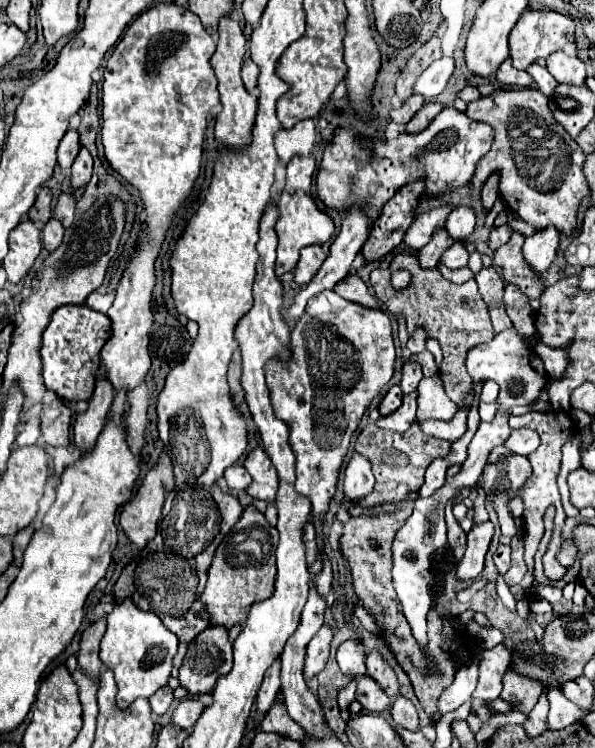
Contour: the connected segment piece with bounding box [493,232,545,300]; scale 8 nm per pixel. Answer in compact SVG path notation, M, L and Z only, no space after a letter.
M513 232L511 240L495 250L493 264L501 268L505 282L515 284L529 300L539 300L545 286L541 282L541 274L527 266L527 260L523 258L523 242L525 236L521 232Z

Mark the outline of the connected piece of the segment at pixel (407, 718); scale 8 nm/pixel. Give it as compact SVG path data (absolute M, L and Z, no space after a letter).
M399 696L399 698L393 702L393 706L391 706L391 716L393 716L395 724L399 724L399 726L403 726L403 728L407 728L407 730L419 730L417 710L415 710L415 706L413 706L407 698Z

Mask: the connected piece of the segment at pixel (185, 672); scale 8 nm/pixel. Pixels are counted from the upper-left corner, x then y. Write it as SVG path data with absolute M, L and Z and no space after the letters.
M211 626L187 648L179 670L179 682L191 694L205 694L215 688L215 680L233 666L233 646L225 626Z

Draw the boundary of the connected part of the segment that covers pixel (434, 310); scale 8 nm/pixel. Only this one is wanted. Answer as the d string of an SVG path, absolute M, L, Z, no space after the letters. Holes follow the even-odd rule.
M401 254L397 256L389 270L373 270L371 272L371 286L375 290L375 296L381 304L385 304L385 308L397 316L405 316L405 322L407 322L407 332L413 334L417 328L423 328L425 334L429 338L437 338L439 344L441 344L441 350L443 350L443 366L441 366L441 380L443 380L443 386L447 390L447 396L455 402L455 404L463 404L463 398L467 396L467 390L471 390L471 376L467 374L467 368L465 368L465 356L467 356L467 350L471 346L477 346L477 344L483 344L483 342L489 342L495 332L491 328L491 320L489 320L489 314L487 314L487 306L477 290L477 282L475 280L469 280L461 286L449 282L443 278L443 274L433 268L433 270L423 270L419 266L419 262L413 258L413 256L407 256L407 254ZM395 268L407 268L413 276L413 282L407 290L403 292L397 292L391 288L389 284L389 272L395 270Z

